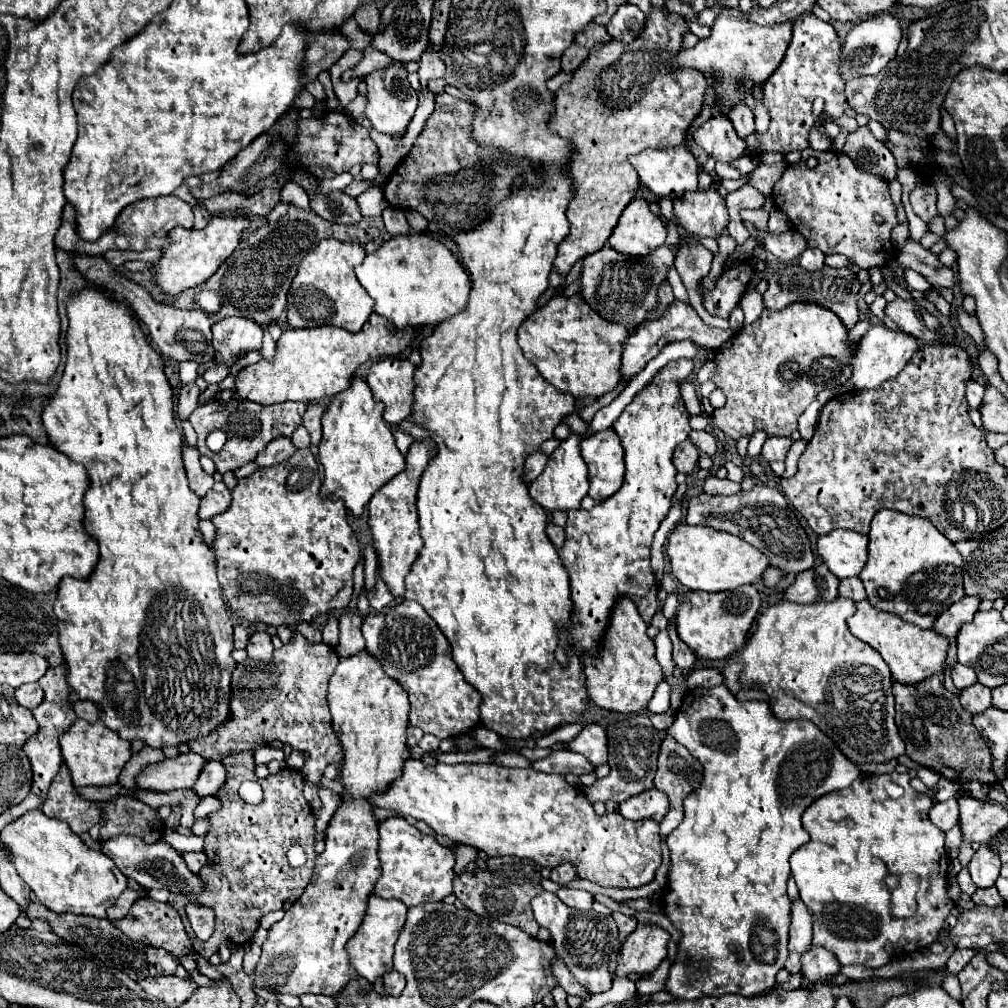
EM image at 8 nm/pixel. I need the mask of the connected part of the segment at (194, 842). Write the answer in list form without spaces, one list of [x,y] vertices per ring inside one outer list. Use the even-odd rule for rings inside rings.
[[[164,828],[161,840],[169,842],[178,852],[200,852],[204,850],[205,836],[185,836]]]

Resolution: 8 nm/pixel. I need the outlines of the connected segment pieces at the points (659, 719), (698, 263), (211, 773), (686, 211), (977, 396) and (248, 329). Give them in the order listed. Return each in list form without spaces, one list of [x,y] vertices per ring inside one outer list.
[[[671,709],[663,714],[649,714],[653,727],[660,732],[665,731],[673,723],[674,717],[674,711]]]
[[[697,242],[695,246],[681,246],[679,248],[679,254],[675,256],[675,268],[681,274],[681,280],[689,292],[689,300],[691,300],[693,310],[697,312],[703,322],[710,327],[728,329],[728,320],[709,314],[703,308],[701,296],[697,292],[699,280],[705,278],[711,270],[711,260],[713,260],[713,252],[707,250],[701,242]]]
[[[207,762],[207,766],[203,766],[197,784],[191,788],[199,798],[205,796],[213,796],[225,782],[225,768],[221,762]]]
[[[715,184],[707,190],[683,194],[683,198],[675,202],[675,216],[685,230],[709,238],[717,238],[729,222],[725,200]]]
[[[967,382],[967,390],[965,390],[965,398],[967,398],[967,402],[969,402],[969,406],[973,406],[973,408],[979,408],[981,406],[981,400],[983,400],[983,392],[985,392],[985,388],[981,386],[981,384],[977,384],[977,382]]]
[[[225,318],[213,324],[213,348],[215,348],[215,362],[233,366],[237,358],[245,352],[261,348],[263,330],[257,322],[249,318]]]

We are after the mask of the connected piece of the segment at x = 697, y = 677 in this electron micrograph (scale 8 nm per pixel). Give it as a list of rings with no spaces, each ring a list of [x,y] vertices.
[[[697,668],[689,672],[687,682],[689,682],[689,688],[697,688],[697,686],[711,688],[711,686],[723,684],[723,674],[717,668]]]

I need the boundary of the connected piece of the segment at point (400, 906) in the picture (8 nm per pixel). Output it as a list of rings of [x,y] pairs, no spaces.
[[[375,894],[369,898],[367,914],[365,914],[357,934],[345,946],[347,954],[349,954],[349,964],[359,976],[367,978],[369,982],[375,982],[375,978],[383,976],[385,972],[389,972],[393,968],[393,946],[405,924],[405,918],[407,918],[407,908],[403,902],[383,900]]]

